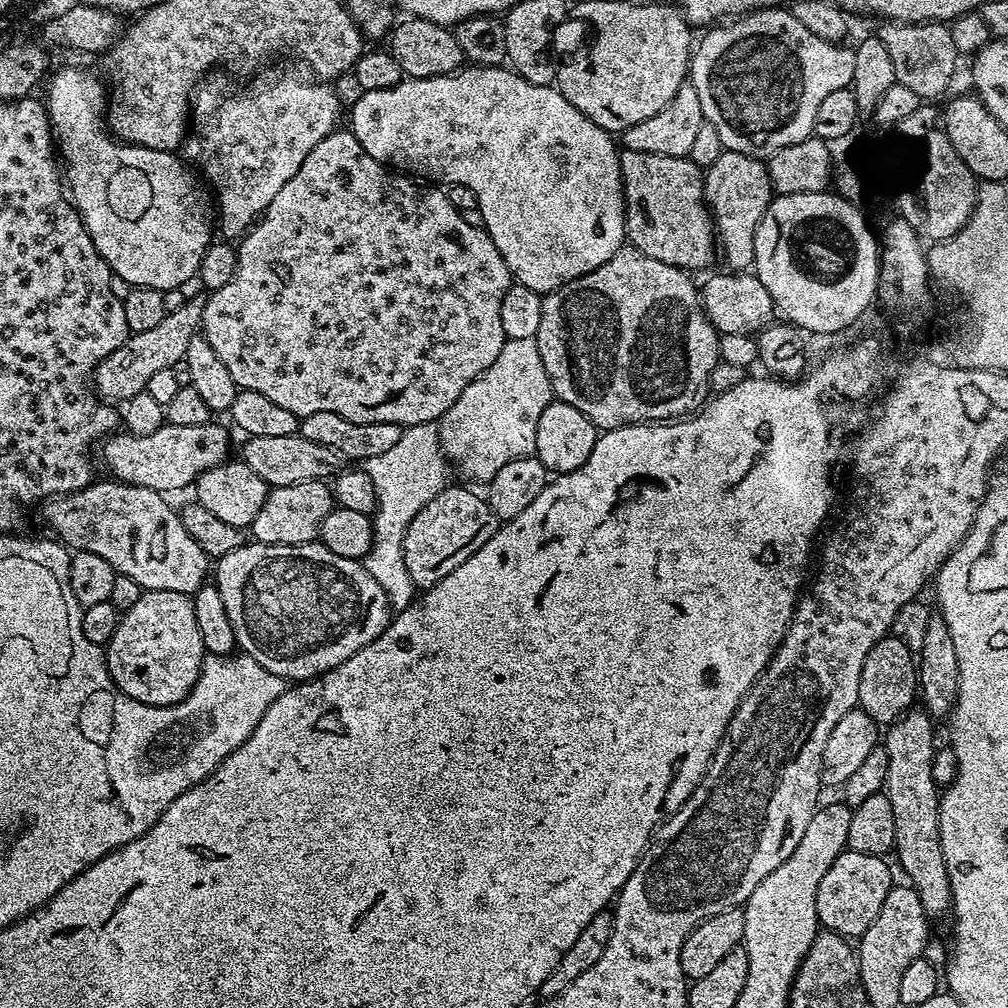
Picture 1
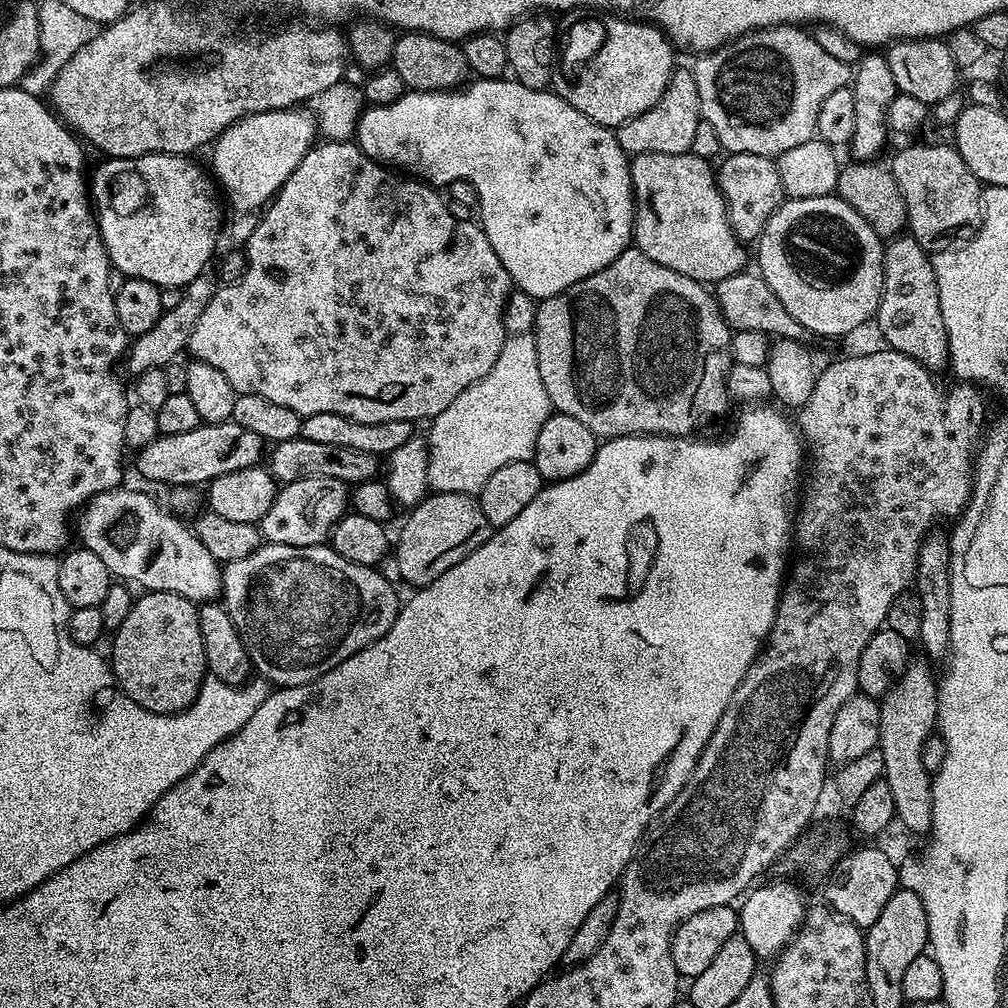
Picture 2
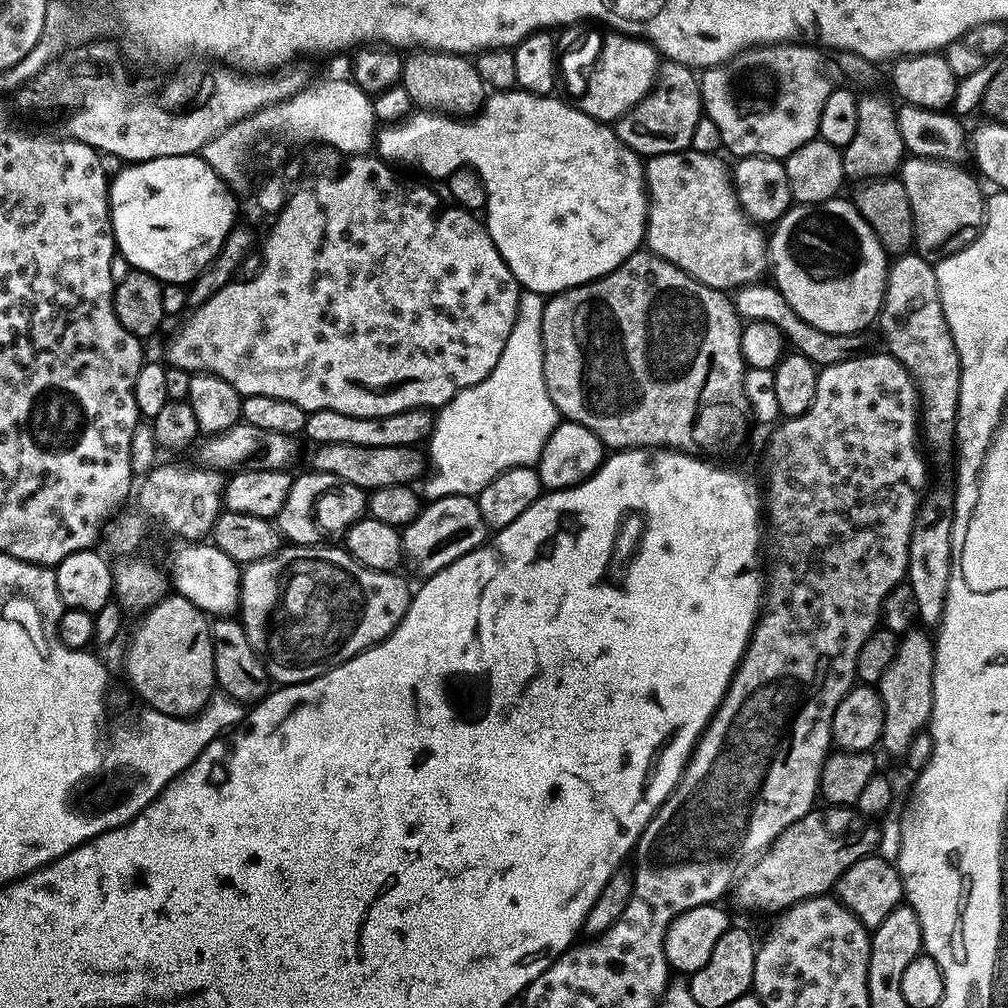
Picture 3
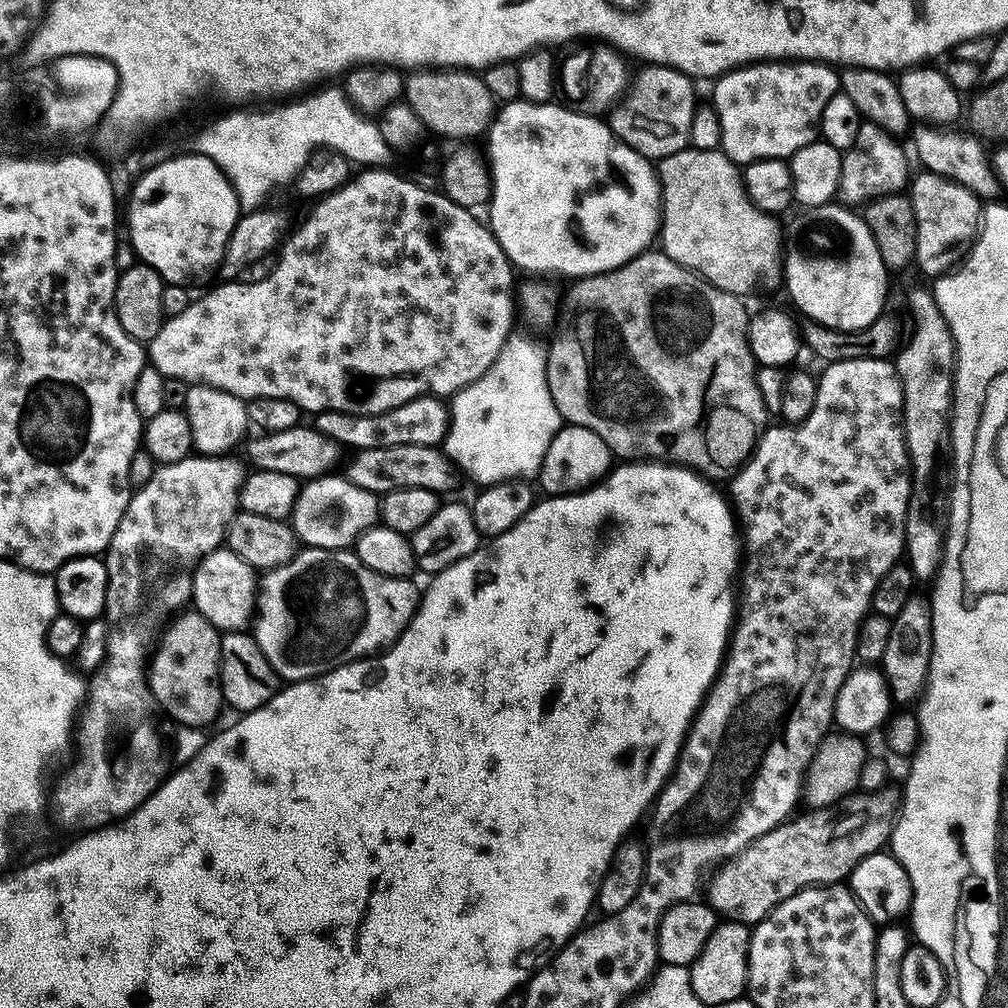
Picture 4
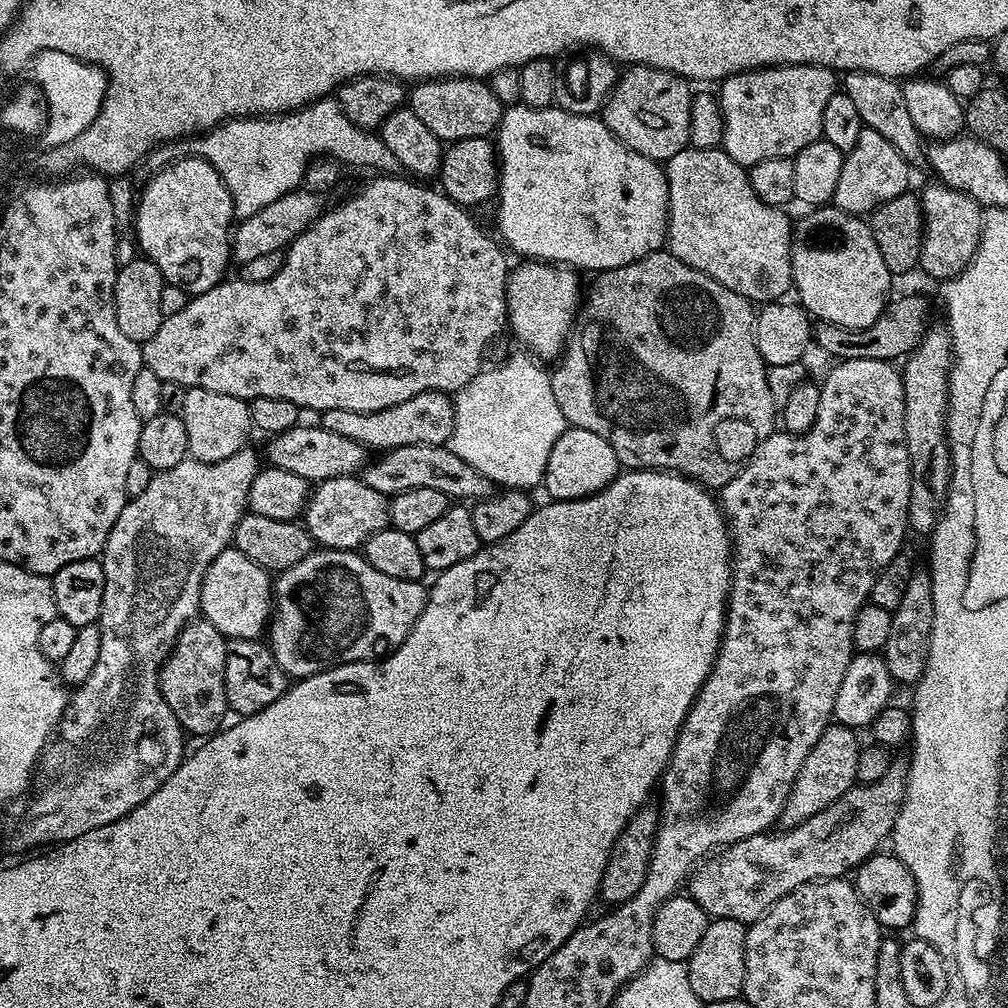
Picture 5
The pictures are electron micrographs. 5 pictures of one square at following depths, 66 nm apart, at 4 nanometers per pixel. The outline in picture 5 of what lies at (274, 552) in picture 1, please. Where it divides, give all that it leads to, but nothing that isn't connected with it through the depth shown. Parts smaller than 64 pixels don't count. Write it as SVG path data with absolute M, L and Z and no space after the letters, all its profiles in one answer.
M313 550L302 562L294 562L284 572L279 573L274 580L274 607L270 617L270 623L266 628L266 643L271 648L278 666L290 678L303 678L313 676L319 672L325 672L327 668L336 668L339 664L346 664L354 660L371 660L383 658L401 644L410 634L414 622L422 614L424 603L428 600L428 592L425 585L418 580L403 580L402 578L390 578L390 574L382 574L382 570L374 570L363 555L356 550Z

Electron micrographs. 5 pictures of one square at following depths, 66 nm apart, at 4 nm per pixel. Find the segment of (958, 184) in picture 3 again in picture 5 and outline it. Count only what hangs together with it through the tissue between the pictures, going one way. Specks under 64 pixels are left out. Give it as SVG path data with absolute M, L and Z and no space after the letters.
M935 182L919 193L920 209L924 215L924 241L920 251L919 271L933 276L937 282L951 280L974 258L980 245L980 232L984 228L981 205L964 192Z

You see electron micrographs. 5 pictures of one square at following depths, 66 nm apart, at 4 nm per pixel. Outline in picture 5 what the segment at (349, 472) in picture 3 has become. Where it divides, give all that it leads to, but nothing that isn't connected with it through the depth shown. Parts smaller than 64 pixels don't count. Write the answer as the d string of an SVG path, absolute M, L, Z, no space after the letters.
M415 444L414 446L398 446L381 451L367 461L362 469L362 478L366 486L381 492L389 498L406 490L429 488L442 490L449 498L456 502L475 502L493 495L494 485L491 480L466 462L458 458L446 446L435 444Z

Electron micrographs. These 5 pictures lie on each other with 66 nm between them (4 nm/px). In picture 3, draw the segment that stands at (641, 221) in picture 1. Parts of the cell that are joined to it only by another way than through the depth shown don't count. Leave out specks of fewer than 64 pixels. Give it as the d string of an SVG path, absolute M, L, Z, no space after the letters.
M667 152L651 157L644 164L644 178L648 193L647 251L661 256L666 262L678 266L686 274L693 276L711 288L735 290L742 284L750 284L761 279L769 267L766 236L753 221L748 219L736 197L732 185L729 165L720 161L719 155L711 152Z

